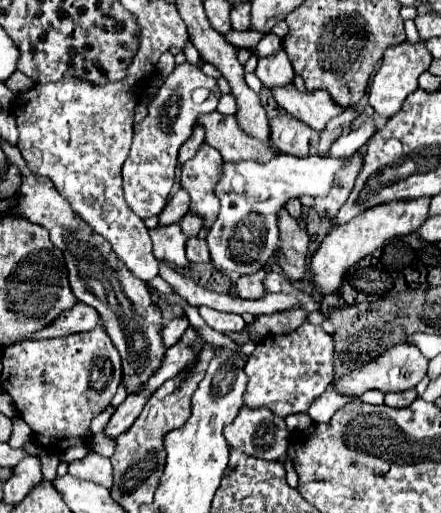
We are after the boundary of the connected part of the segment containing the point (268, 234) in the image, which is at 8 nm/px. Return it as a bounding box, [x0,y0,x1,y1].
[206,154,348,274]

